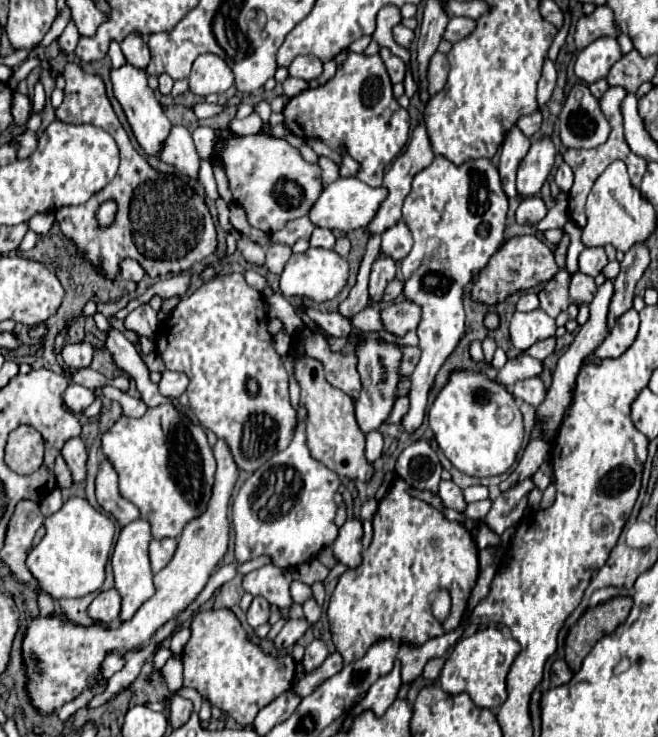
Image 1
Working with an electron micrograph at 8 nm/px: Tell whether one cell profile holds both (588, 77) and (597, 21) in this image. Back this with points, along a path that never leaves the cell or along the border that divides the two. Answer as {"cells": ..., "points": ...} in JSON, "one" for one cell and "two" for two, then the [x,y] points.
{"cells":"two","points":[[577,52],[581,52],[583,49],[585,49],[585,47],[588,47],[591,43],[593,43],[593,41],[601,39],[601,37],[617,38]]}

